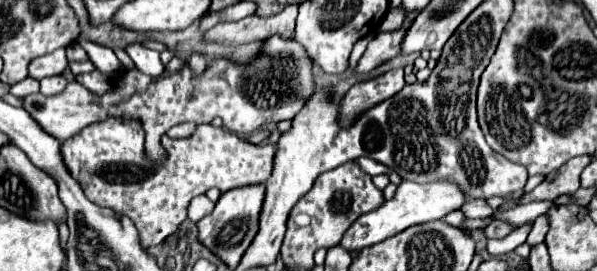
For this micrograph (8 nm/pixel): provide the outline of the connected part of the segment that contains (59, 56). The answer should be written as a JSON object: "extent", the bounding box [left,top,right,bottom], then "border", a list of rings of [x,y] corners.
{"extent":[28,49,68,79],"border":[[[58,49],[50,55],[34,59],[32,65],[28,65],[28,75],[36,77],[36,79],[48,77],[48,75],[60,75],[66,65],[68,65],[66,63],[66,53],[64,53],[64,49]]]}

